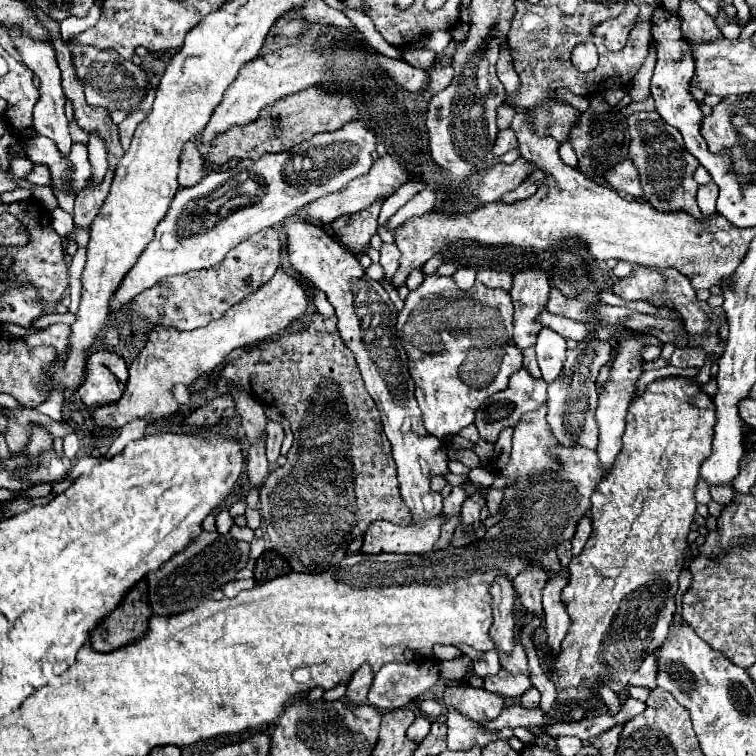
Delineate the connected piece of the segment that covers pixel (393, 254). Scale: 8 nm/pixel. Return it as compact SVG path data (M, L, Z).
M385 243L381 247L381 259L379 259L379 265L383 267L383 279L387 283L391 283L391 277L393 273L397 271L397 263L399 263L399 251L395 249L393 243Z

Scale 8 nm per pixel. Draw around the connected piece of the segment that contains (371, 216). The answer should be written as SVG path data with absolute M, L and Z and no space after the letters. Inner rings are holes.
M375 201L375 205L369 205L367 209L351 217L339 217L333 223L329 223L327 229L333 235L337 235L351 253L359 255L369 245L371 237L377 233L377 217L379 217L381 205L383 201Z

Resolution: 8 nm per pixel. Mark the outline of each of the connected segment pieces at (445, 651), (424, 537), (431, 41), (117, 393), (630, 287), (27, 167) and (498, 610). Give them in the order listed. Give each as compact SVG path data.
M435 645L433 647L433 657L437 659L437 661L447 661L447 659L457 659L457 657L461 657L461 651L457 649L457 647L445 647L445 645Z
M445 515L423 519L405 527L387 521L369 525L363 539L363 553L427 553L435 547Z
M433 31L427 37L427 49L433 49L435 53L441 53L447 47L449 41L451 41L451 33L447 33L447 31Z
M95 351L87 359L87 381L79 387L79 397L89 409L119 401L127 385L127 365L111 351Z
M641 267L641 269L633 269L627 277L617 279L617 281L611 285L611 289L613 289L613 293L619 295L623 301L649 301L653 295L659 295L659 293L665 291L665 279L667 279L667 277L665 277L661 271Z
M15 157L9 171L11 171L13 177L19 177L19 179L21 179L21 177L25 177L31 169L33 169L33 163L31 163L27 157Z
M495 577L491 583L491 597L493 597L491 639L493 639L497 651L509 653L513 649L513 641L515 641L513 581L507 581L507 577Z

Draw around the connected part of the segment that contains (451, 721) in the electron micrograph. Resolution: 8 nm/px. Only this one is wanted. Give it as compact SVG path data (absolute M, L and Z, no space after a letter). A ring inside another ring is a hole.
M449 709L449 713L447 713L447 729L449 729L447 731L447 749L449 751L469 751L473 745L485 747L487 743L503 739L503 737L509 737L509 733L513 733L513 731L507 731L507 729L501 729L499 733L491 733L489 729L483 729L481 725L477 725L473 719L467 719L463 713L459 715L457 709Z

